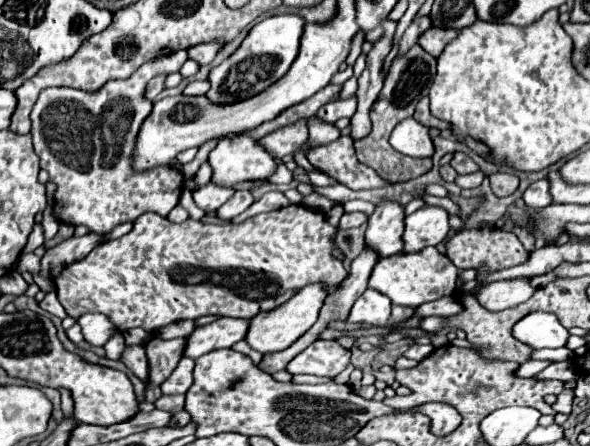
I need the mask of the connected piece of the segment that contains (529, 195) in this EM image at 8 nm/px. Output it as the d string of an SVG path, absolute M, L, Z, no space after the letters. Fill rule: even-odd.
M538 180L534 184L528 186L528 190L524 192L524 202L530 208L544 208L552 204L552 196L550 196L550 182L548 180Z

